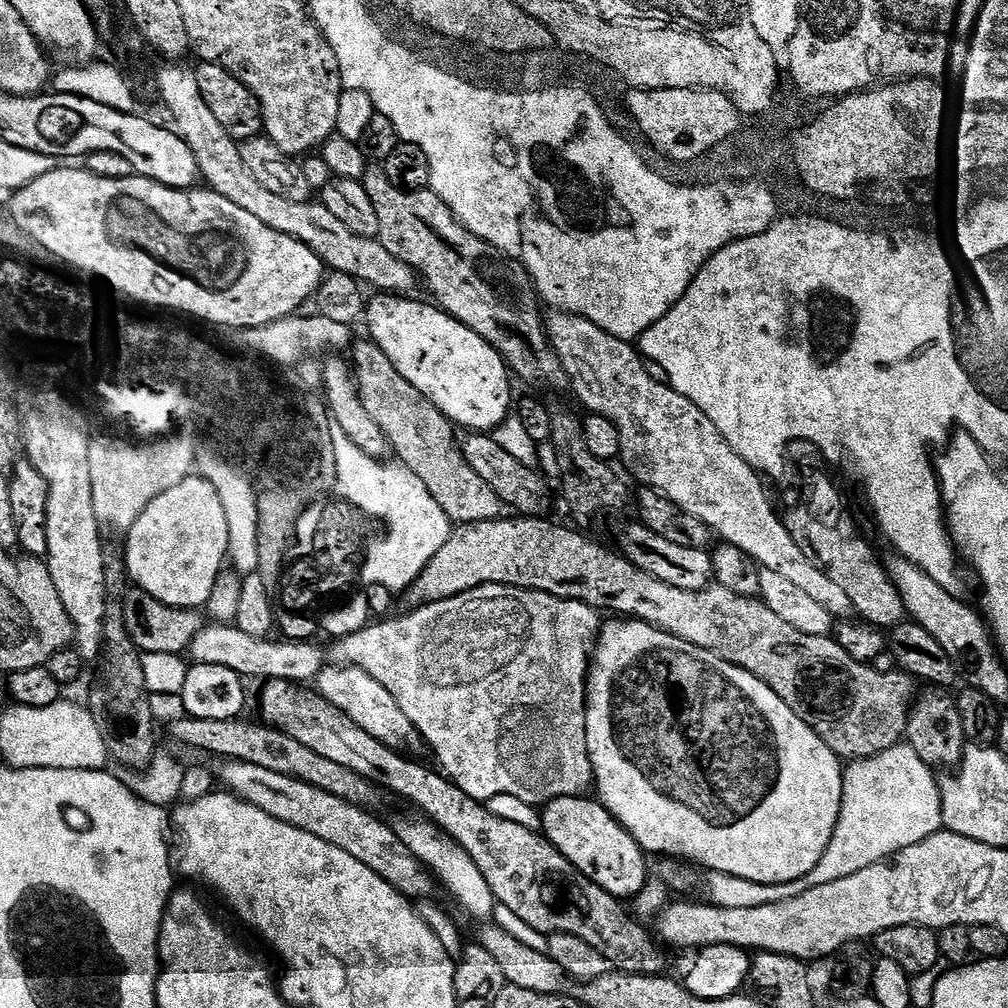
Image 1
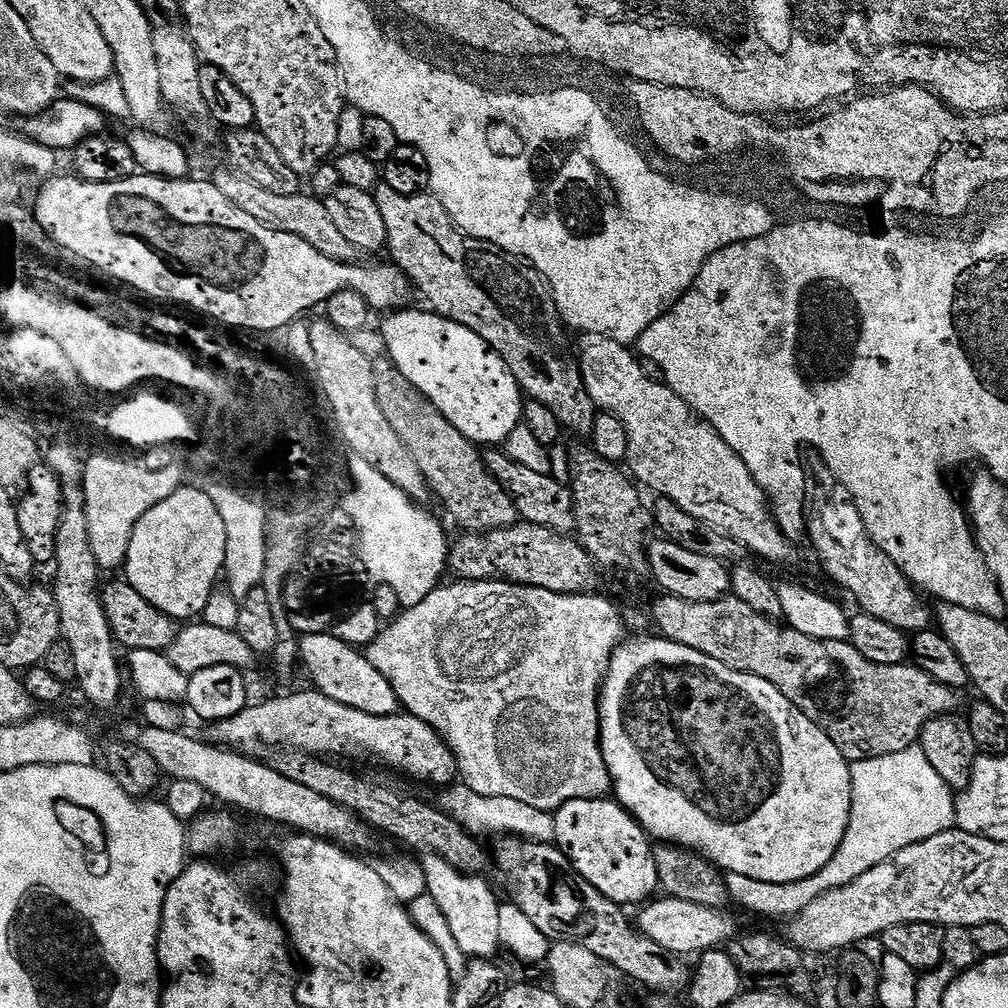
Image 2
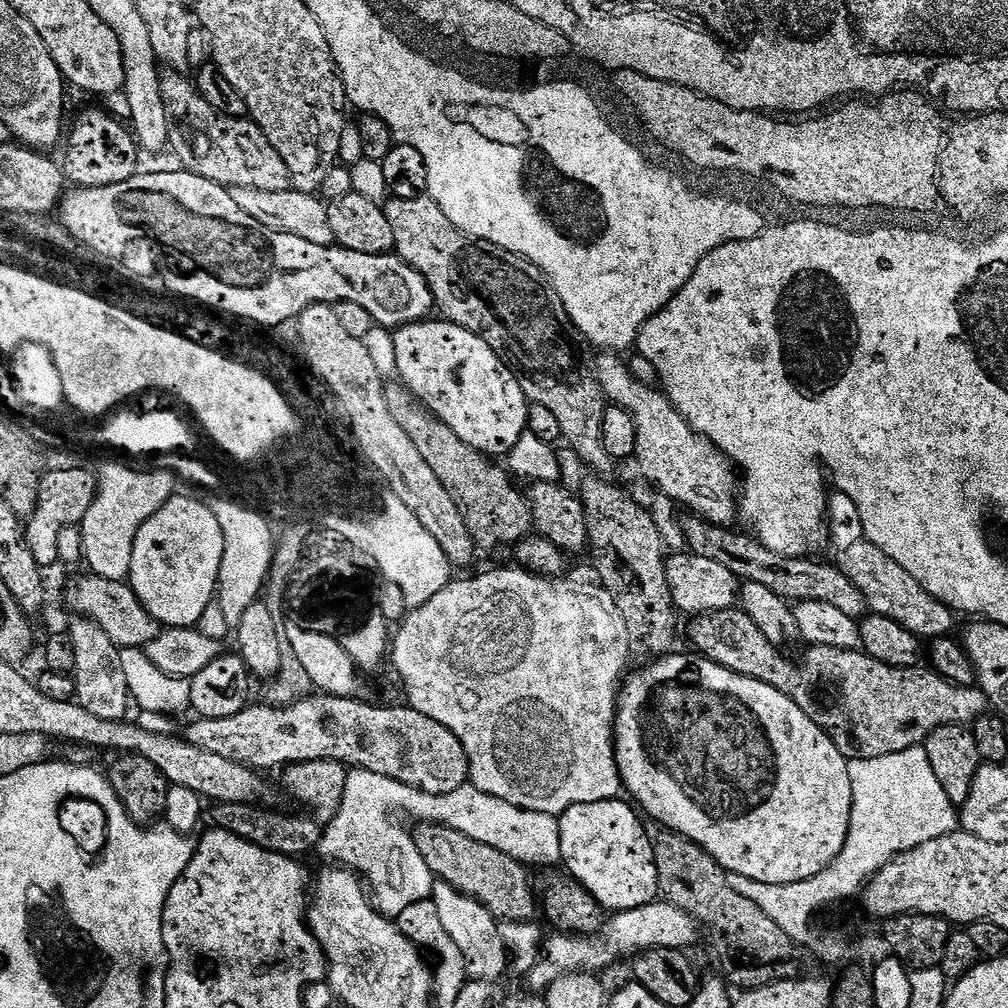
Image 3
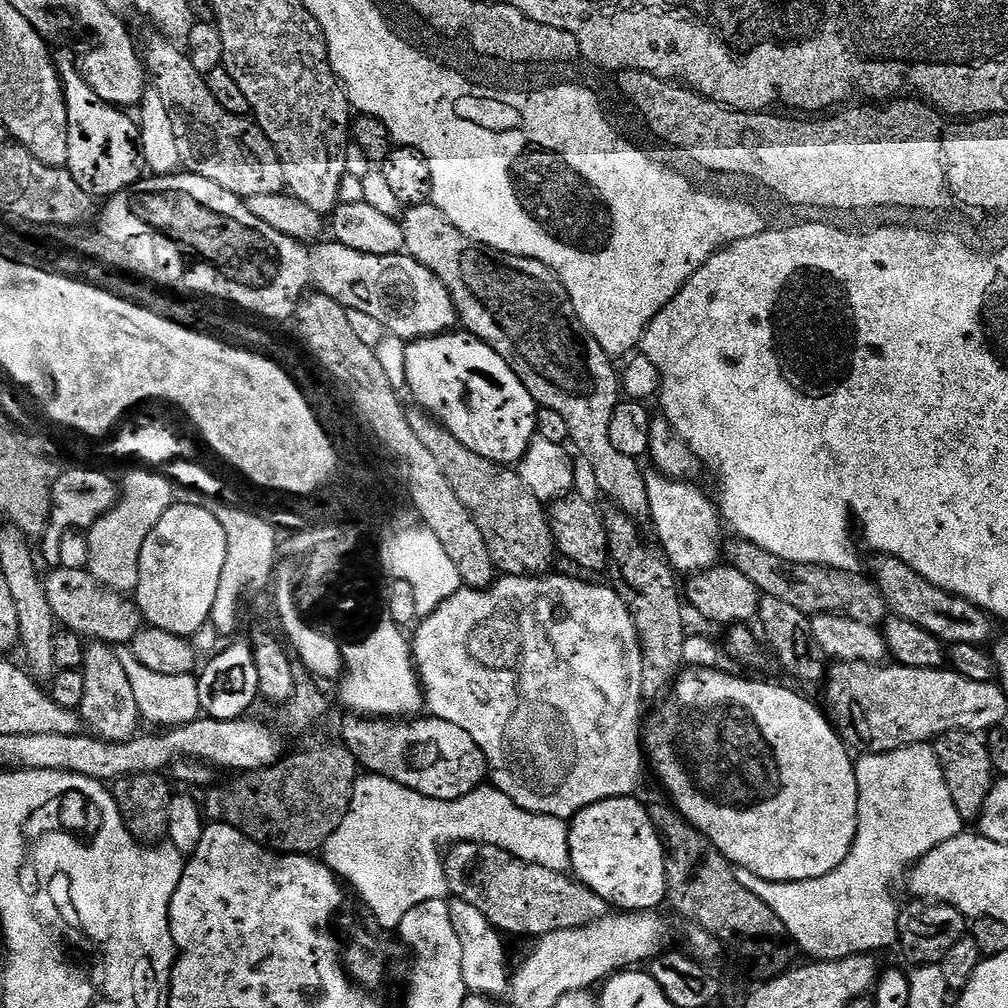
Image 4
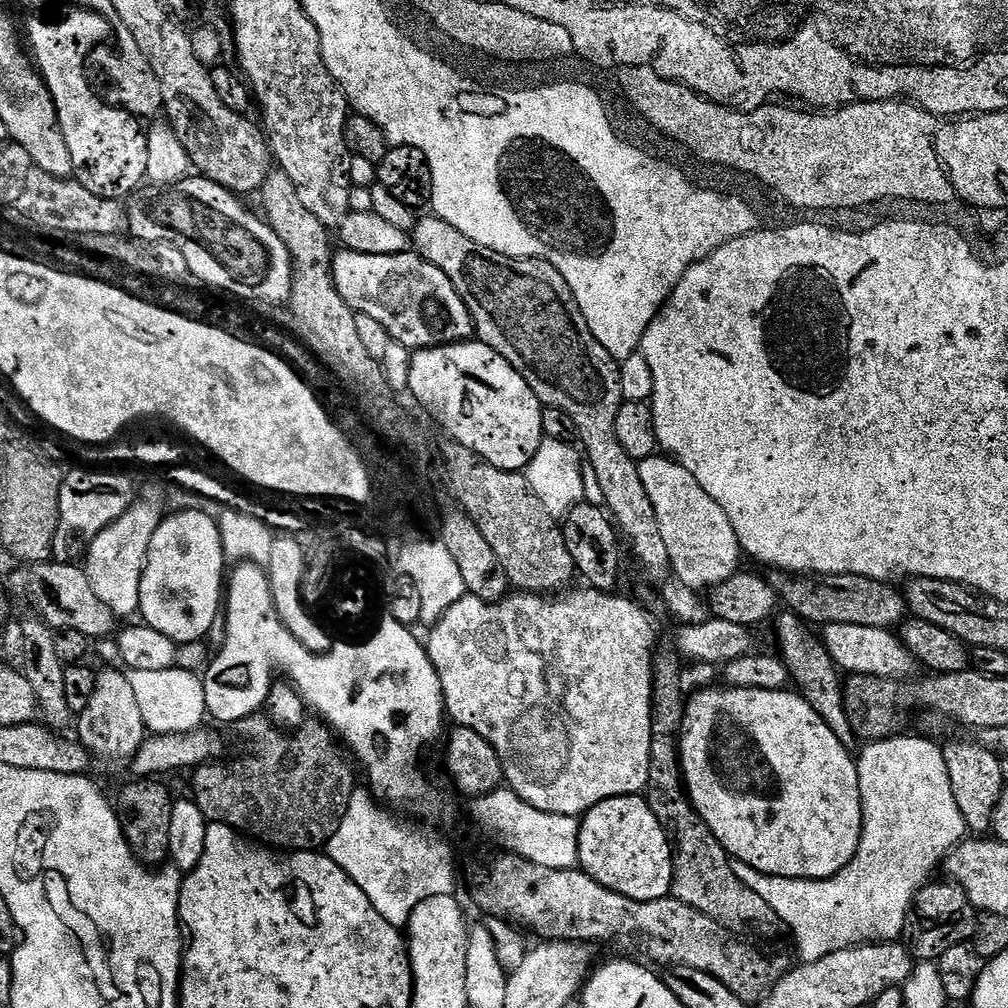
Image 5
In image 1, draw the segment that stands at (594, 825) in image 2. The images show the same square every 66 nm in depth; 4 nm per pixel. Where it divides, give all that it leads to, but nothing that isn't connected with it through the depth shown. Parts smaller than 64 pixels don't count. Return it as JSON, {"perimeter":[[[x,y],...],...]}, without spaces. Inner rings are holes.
{"perimeter":[[[571,796],[550,800],[542,808],[542,832],[579,872],[617,898],[634,898],[650,879],[644,849],[609,814],[599,799]]]}

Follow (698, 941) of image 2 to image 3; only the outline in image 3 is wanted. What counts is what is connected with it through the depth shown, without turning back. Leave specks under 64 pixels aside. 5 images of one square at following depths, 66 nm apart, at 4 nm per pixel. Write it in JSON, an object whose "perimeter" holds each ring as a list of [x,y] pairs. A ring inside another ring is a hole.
{"perimeter":[[[667,902],[638,906],[634,910],[609,915],[599,932],[549,935],[543,941],[542,955],[526,975],[526,981],[532,987],[529,989],[547,990],[554,981],[573,970],[587,970],[596,974],[601,971],[599,968],[610,967],[619,956],[631,957],[650,948],[691,949],[691,944],[699,938],[700,932],[702,928],[696,919],[678,906]]]}

